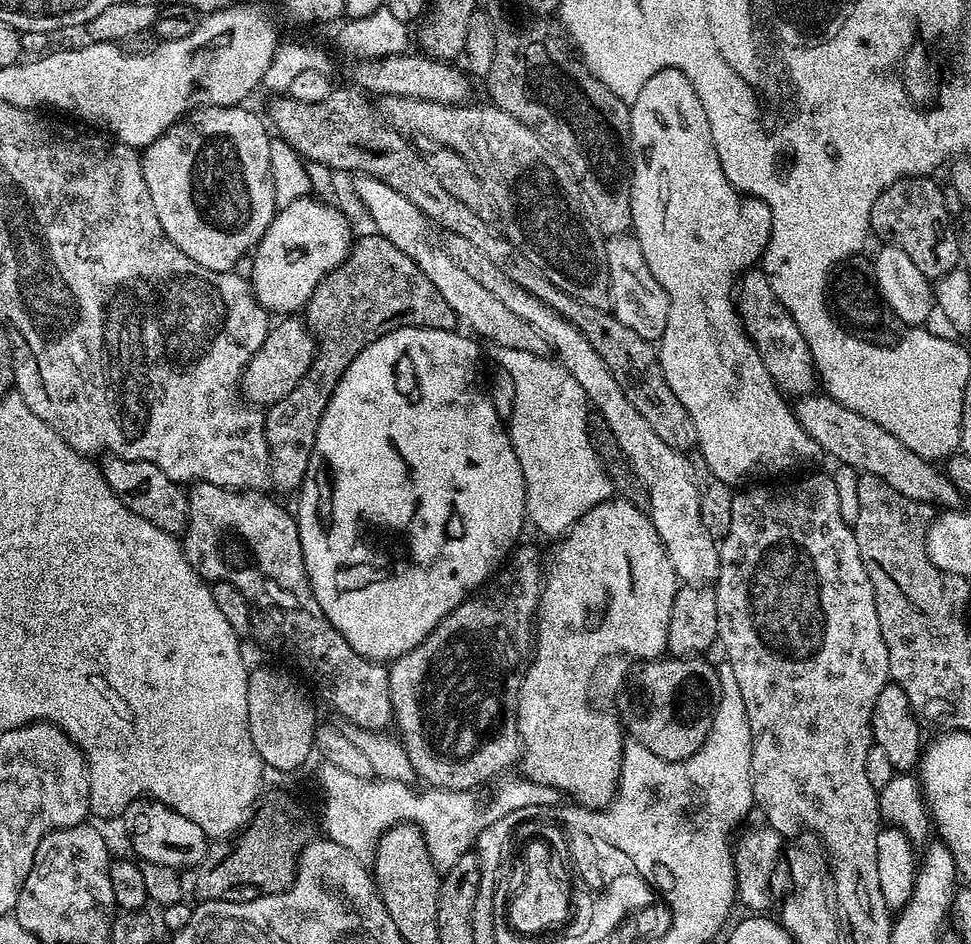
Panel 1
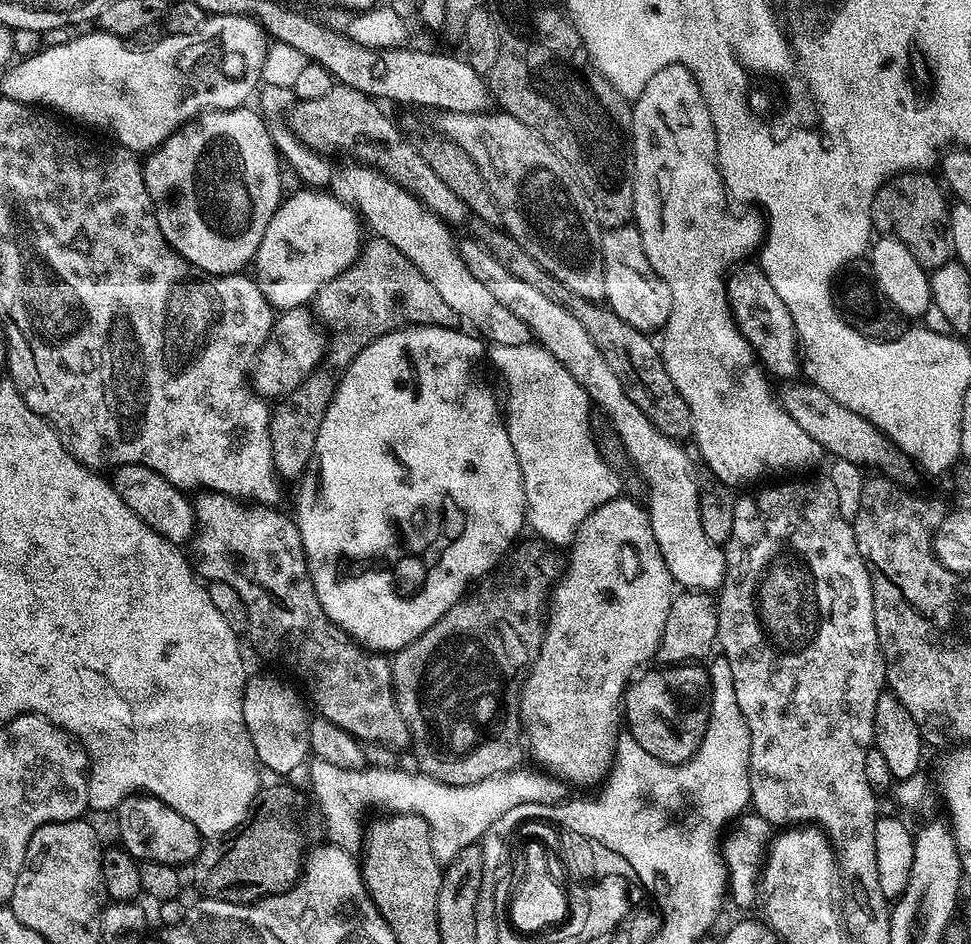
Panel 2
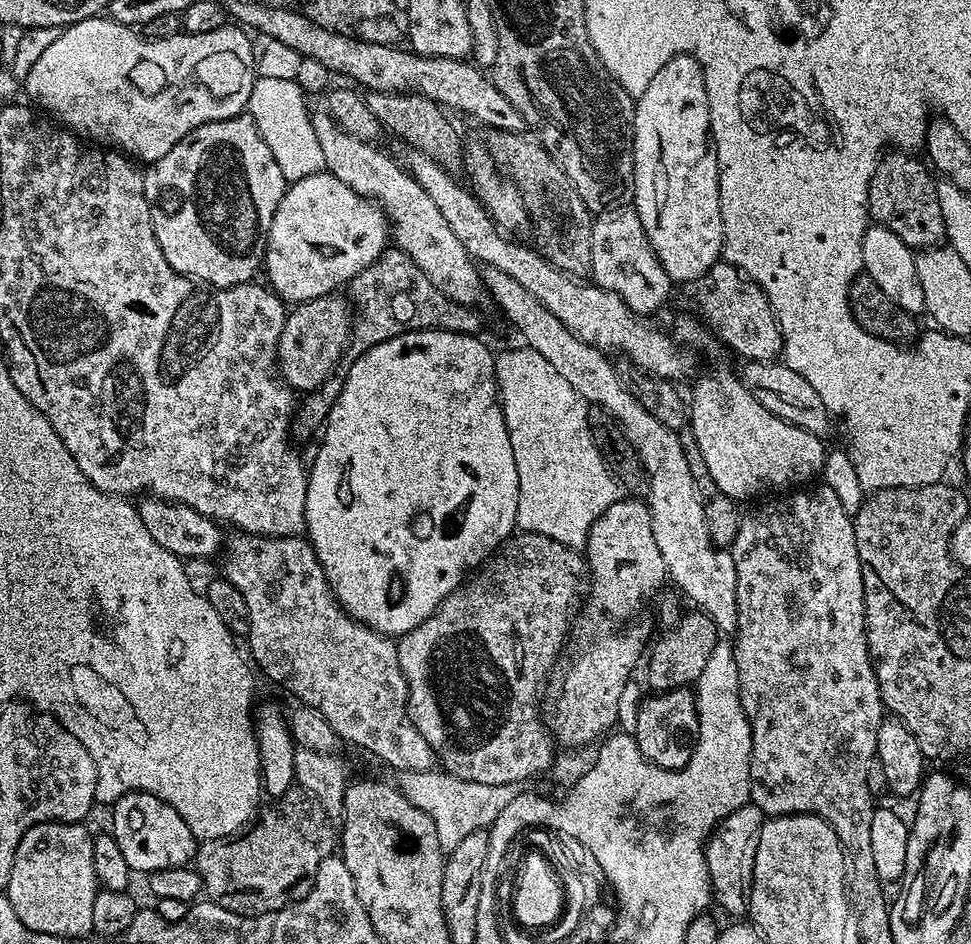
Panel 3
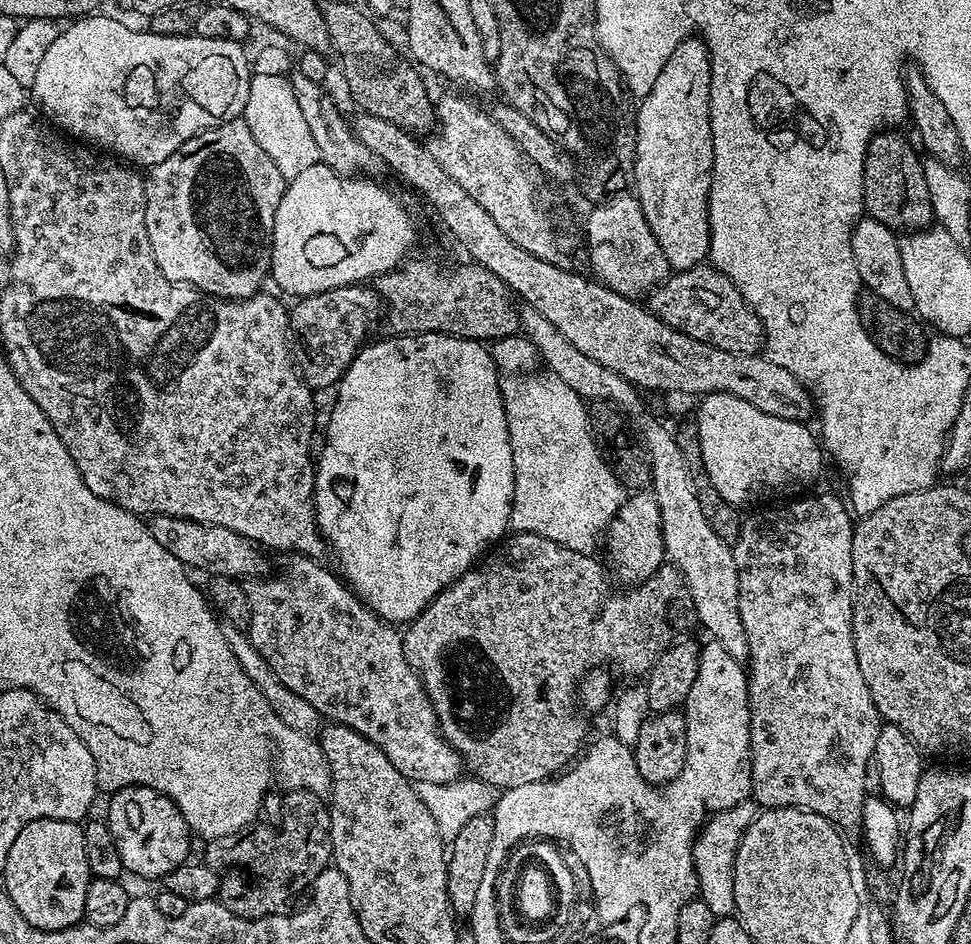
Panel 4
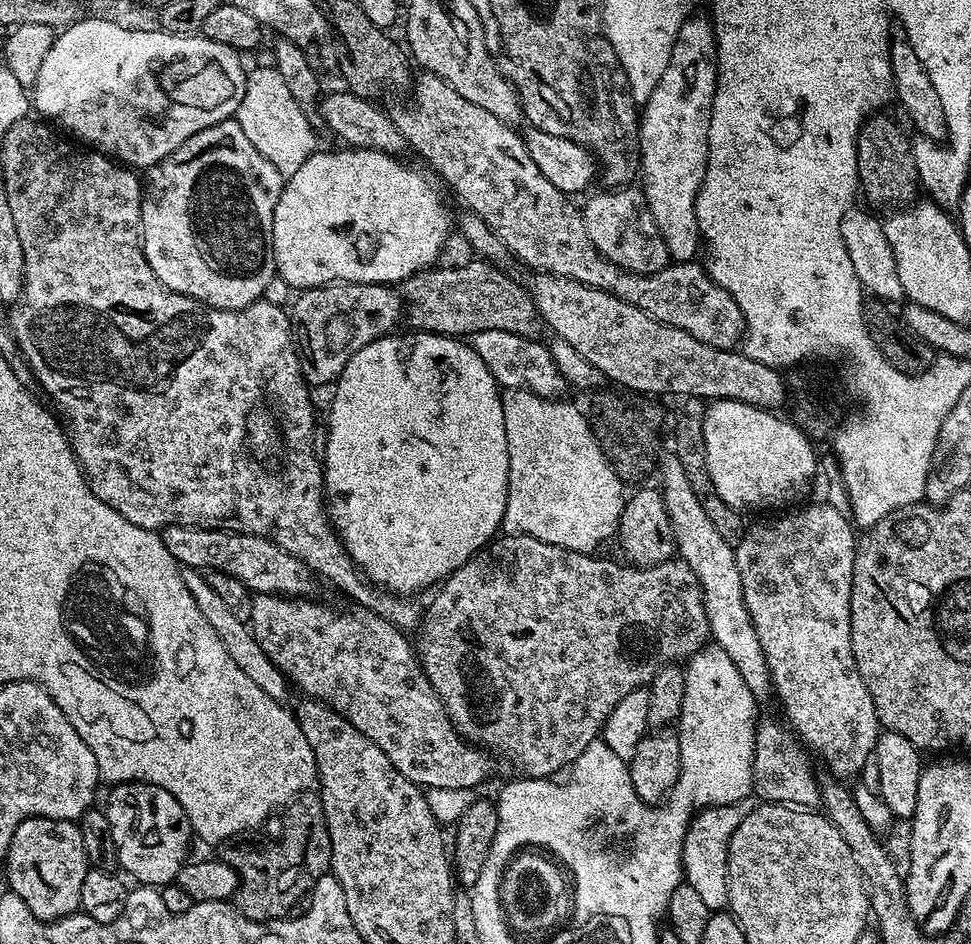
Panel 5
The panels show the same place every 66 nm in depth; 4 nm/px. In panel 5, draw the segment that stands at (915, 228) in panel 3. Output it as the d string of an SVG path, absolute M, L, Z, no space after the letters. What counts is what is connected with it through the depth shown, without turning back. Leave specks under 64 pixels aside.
M882 112L869 115L861 123L856 139L856 175L862 196L872 205L896 208L911 203L920 187L911 139L892 119L884 115Z

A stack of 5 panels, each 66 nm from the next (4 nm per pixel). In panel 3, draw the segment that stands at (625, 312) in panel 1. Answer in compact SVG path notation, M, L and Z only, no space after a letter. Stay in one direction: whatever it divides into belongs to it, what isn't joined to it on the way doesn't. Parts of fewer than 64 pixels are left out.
M625 206L619 210L605 212L597 215L592 221L592 237L590 238L592 251L591 279L599 288L610 290L630 306L630 310L638 316L651 317L651 312L656 312L668 300L674 288L674 281L662 270L662 262L658 262L658 254L650 246L646 238L646 230L642 230L642 222L638 214L631 207Z

